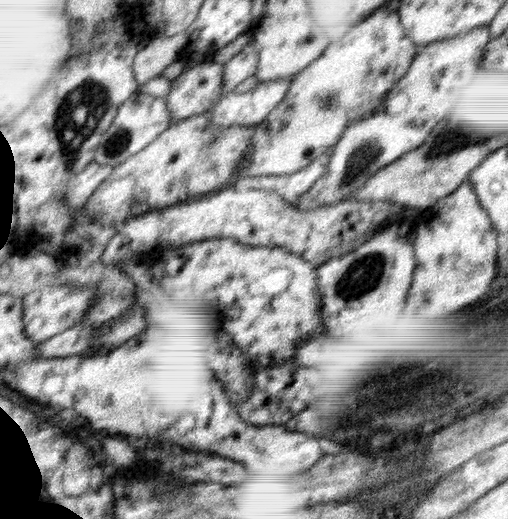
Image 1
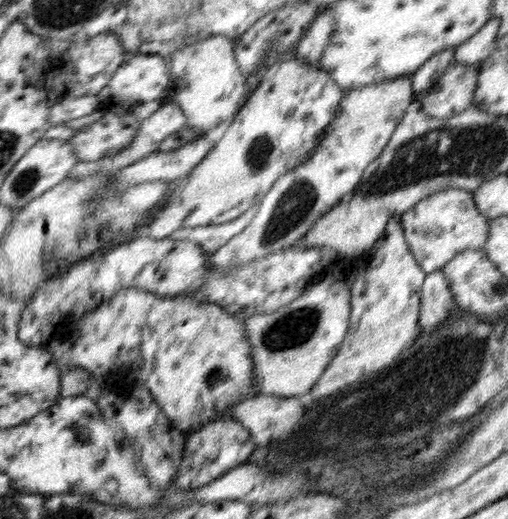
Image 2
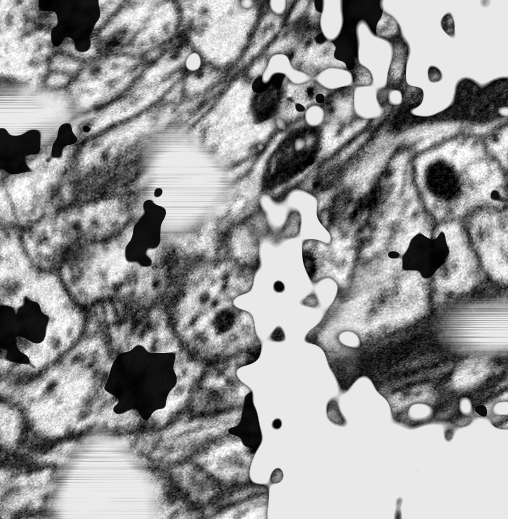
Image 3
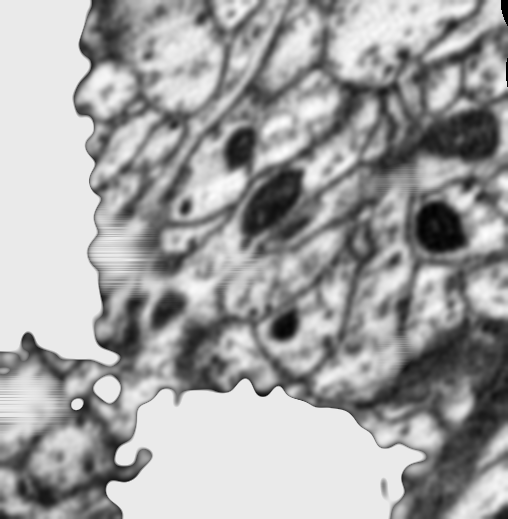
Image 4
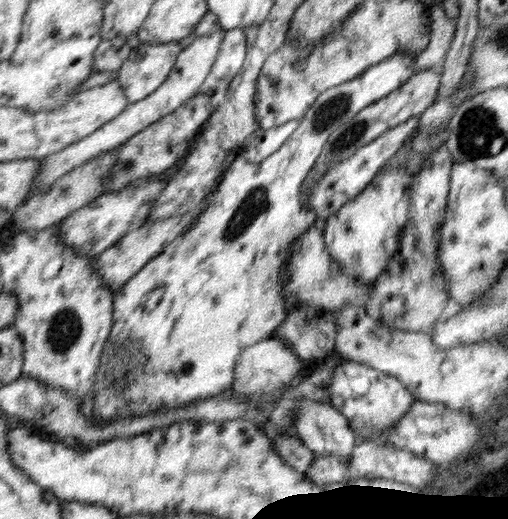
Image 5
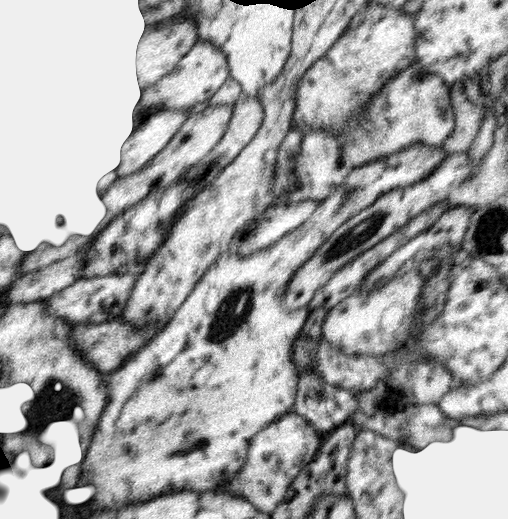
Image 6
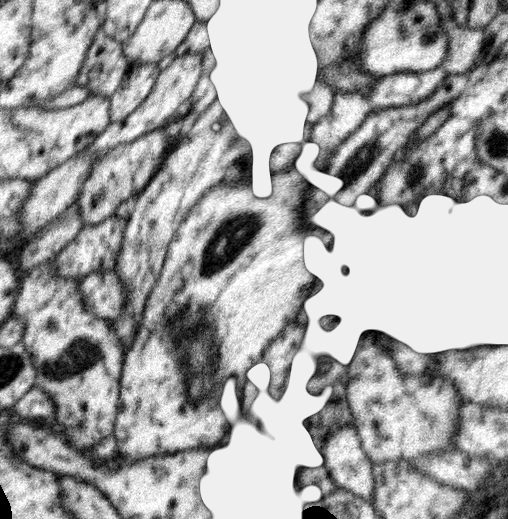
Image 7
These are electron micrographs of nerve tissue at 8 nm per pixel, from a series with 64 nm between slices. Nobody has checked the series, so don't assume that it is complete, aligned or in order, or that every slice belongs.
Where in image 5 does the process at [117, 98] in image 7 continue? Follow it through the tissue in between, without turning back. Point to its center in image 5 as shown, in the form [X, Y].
[144, 72]

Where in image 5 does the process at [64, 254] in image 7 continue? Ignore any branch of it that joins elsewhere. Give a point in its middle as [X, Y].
[95, 227]

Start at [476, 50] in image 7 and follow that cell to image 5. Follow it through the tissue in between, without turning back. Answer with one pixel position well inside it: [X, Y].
[443, 34]

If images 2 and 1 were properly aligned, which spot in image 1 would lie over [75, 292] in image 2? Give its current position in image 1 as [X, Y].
[160, 229]

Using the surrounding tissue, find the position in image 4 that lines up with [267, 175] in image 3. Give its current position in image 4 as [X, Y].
[247, 224]

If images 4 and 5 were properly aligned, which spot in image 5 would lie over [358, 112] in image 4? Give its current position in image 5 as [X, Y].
[415, 25]

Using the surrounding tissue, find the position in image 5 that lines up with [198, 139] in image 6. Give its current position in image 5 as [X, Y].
[189, 75]

